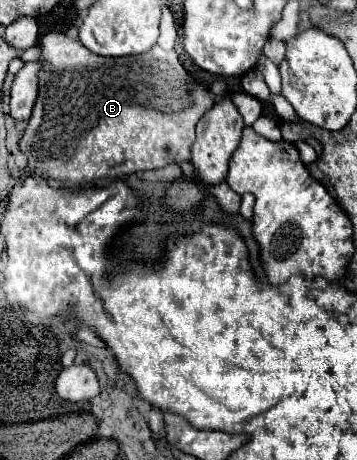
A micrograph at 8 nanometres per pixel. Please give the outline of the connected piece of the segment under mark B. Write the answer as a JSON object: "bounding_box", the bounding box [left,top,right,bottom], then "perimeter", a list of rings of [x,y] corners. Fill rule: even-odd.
{"bounding_box":[19,33,213,183],"perimeter":[[[47,33],[39,45],[43,49],[39,97],[19,145],[23,155],[27,155],[29,173],[57,181],[71,179],[75,183],[91,183],[95,179],[115,179],[139,169],[161,169],[169,163],[191,159],[195,125],[201,115],[213,107],[213,99],[207,89],[183,69],[175,51],[153,47],[145,57],[111,59],[111,77],[105,77],[109,75],[109,59],[91,55],[79,41],[63,33]]]}

